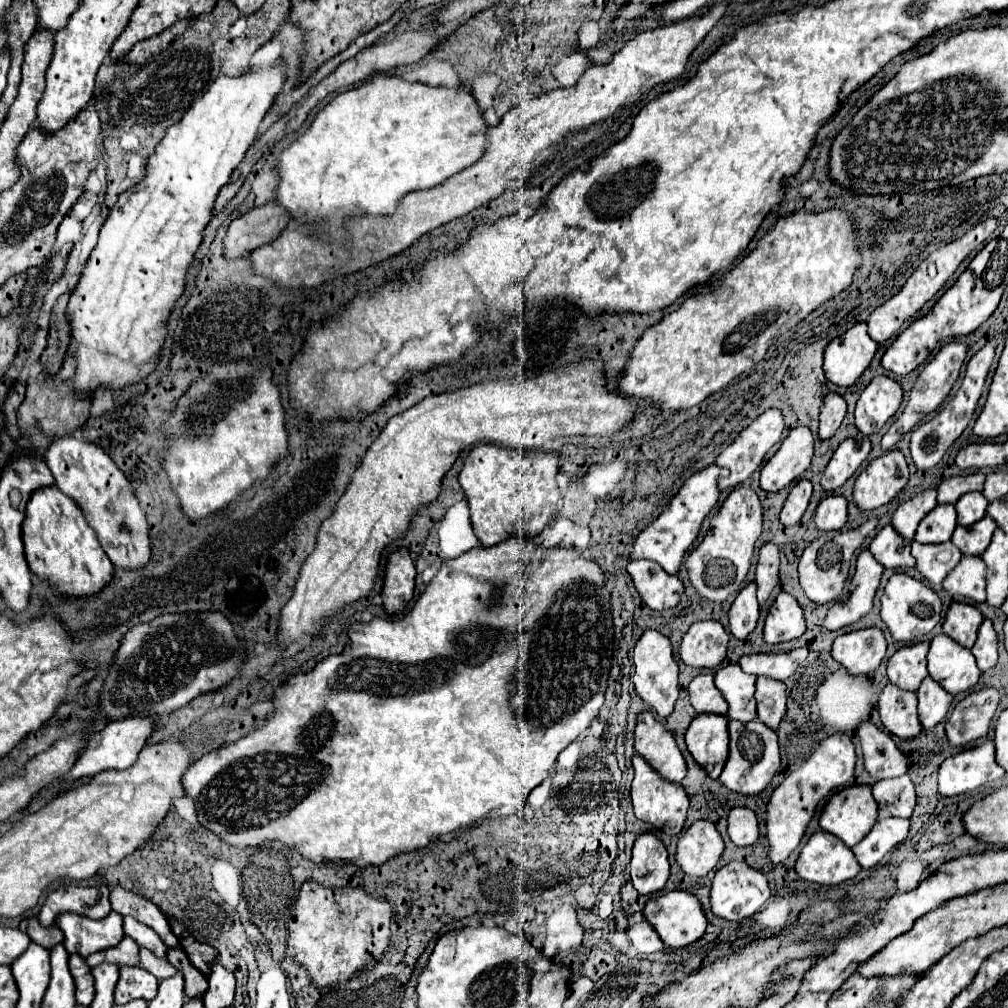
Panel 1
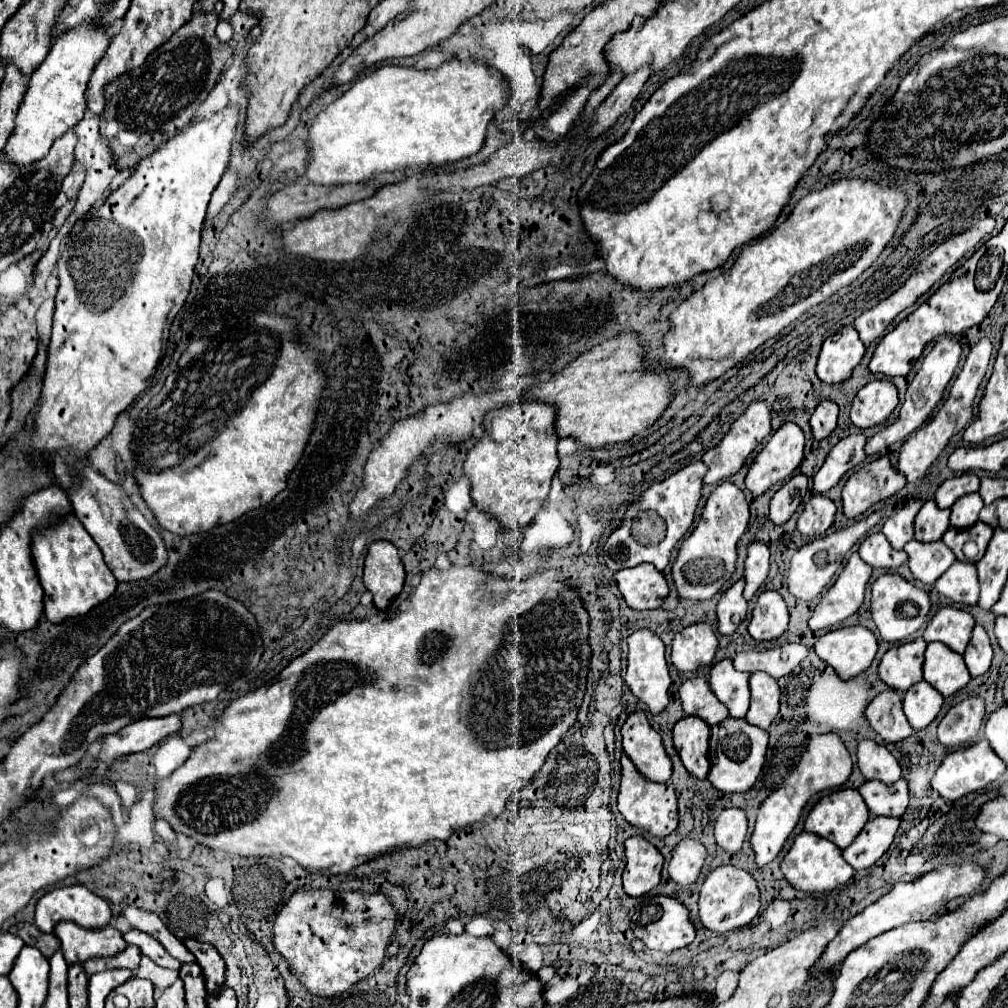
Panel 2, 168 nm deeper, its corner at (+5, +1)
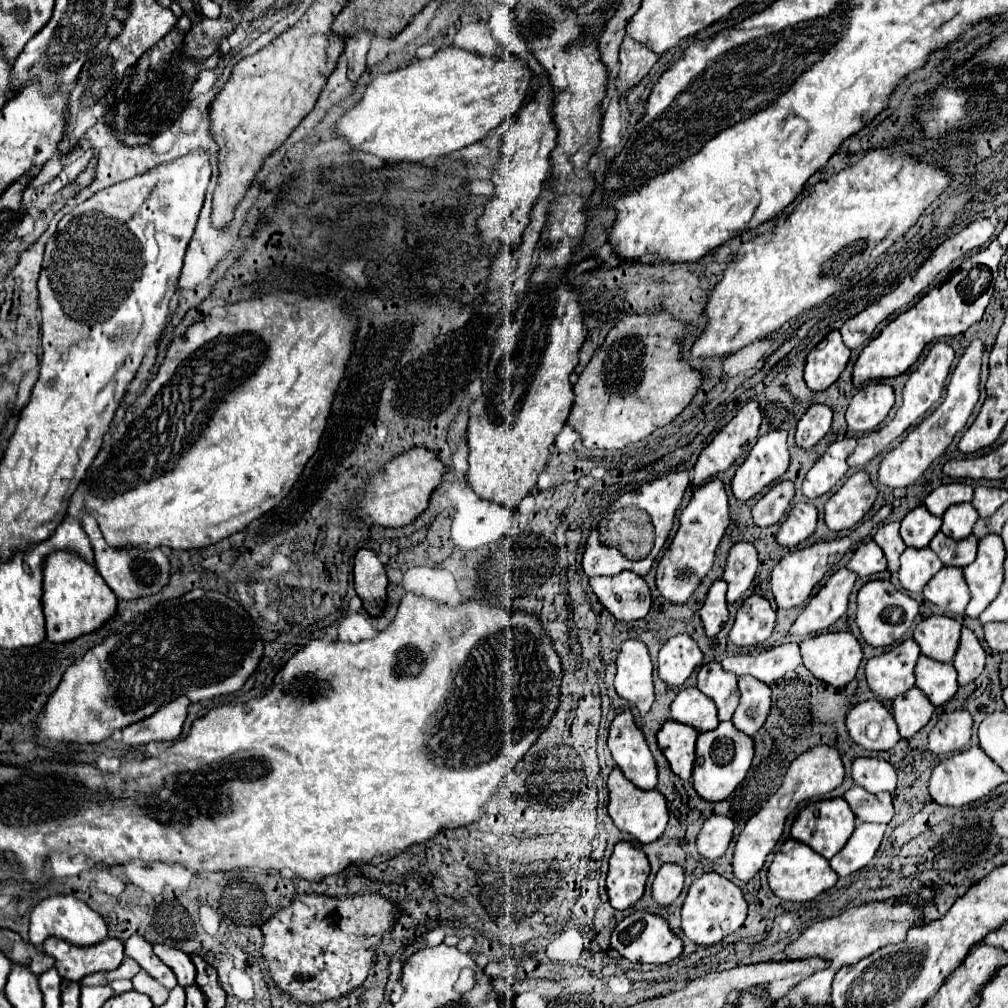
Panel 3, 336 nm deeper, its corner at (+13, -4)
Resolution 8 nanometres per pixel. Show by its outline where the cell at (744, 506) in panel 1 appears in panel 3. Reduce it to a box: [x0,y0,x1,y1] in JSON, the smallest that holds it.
[655,478,729,604]

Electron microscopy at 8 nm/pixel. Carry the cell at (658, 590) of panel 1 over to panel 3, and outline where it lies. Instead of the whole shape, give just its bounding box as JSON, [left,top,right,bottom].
[589,572,651,620]

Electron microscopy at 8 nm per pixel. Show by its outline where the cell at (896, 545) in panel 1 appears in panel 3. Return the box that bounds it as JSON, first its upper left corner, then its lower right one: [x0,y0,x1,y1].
[847,540,887,576]

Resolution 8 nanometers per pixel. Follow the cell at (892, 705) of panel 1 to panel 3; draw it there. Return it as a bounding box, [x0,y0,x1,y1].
[845,700,901,750]

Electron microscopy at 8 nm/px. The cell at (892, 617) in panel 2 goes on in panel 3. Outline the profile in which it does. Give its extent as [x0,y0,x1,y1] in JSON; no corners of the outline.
[855,580,919,648]

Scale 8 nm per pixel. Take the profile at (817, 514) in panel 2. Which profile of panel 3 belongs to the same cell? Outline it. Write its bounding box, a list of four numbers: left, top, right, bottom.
[775,502,817,548]

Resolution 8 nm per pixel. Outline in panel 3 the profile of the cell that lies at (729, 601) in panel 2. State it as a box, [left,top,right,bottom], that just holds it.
[699,580,729,638]

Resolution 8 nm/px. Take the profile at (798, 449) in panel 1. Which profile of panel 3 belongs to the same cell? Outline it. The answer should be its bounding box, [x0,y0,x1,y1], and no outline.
[731,430,789,500]

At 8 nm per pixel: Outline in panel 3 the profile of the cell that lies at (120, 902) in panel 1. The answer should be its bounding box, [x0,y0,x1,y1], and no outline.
[153,944,195,988]

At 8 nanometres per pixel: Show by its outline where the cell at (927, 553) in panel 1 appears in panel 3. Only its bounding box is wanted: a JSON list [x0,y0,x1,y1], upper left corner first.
[897,548,941,594]

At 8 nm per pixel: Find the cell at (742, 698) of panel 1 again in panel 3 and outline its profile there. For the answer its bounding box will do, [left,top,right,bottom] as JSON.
[697,662,739,720]

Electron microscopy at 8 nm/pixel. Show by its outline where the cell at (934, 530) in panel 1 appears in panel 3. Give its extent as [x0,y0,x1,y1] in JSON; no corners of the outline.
[901,506,941,548]

